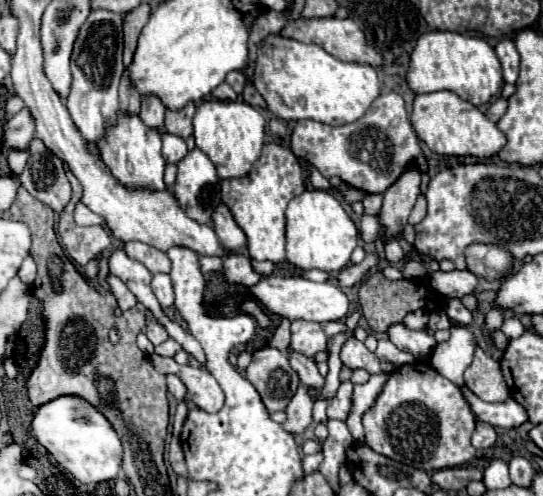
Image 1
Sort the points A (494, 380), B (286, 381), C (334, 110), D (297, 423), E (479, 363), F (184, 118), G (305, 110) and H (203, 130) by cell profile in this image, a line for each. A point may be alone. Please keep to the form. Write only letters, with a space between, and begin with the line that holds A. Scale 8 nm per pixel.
A E
B
C G
D
F
H

